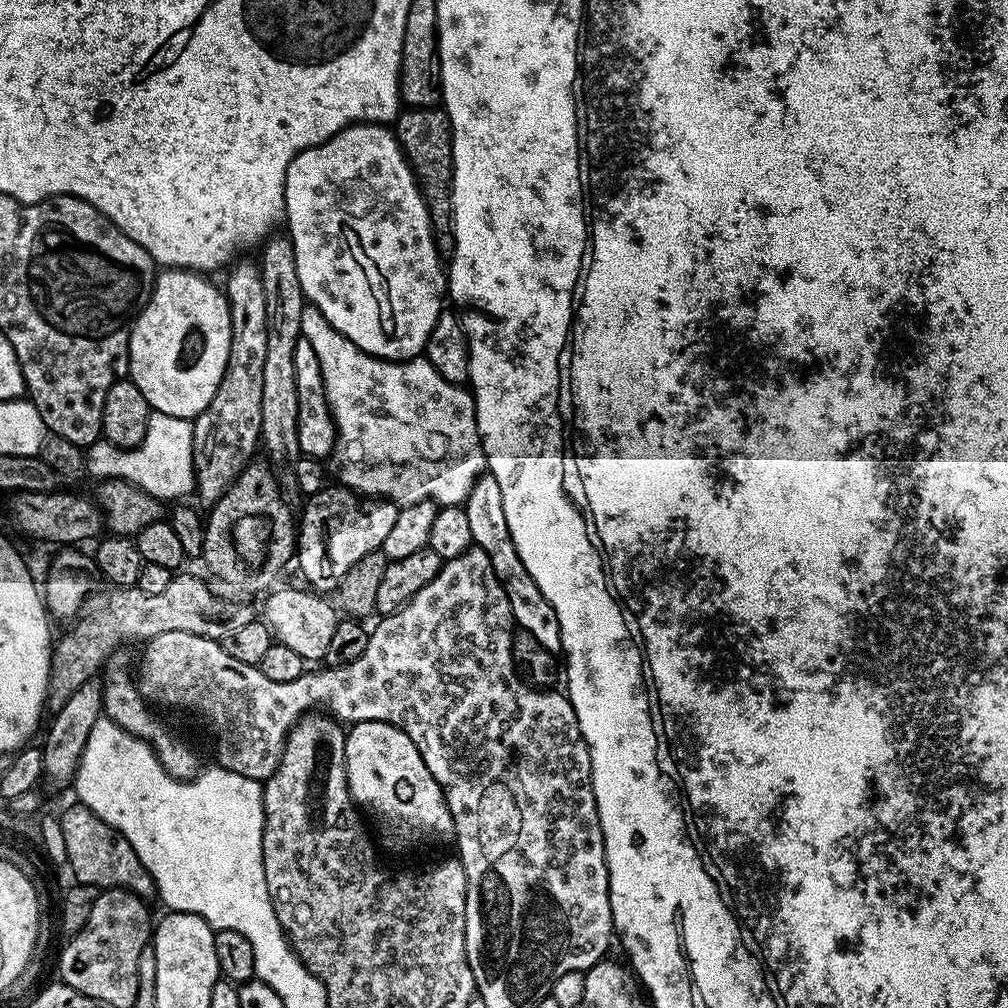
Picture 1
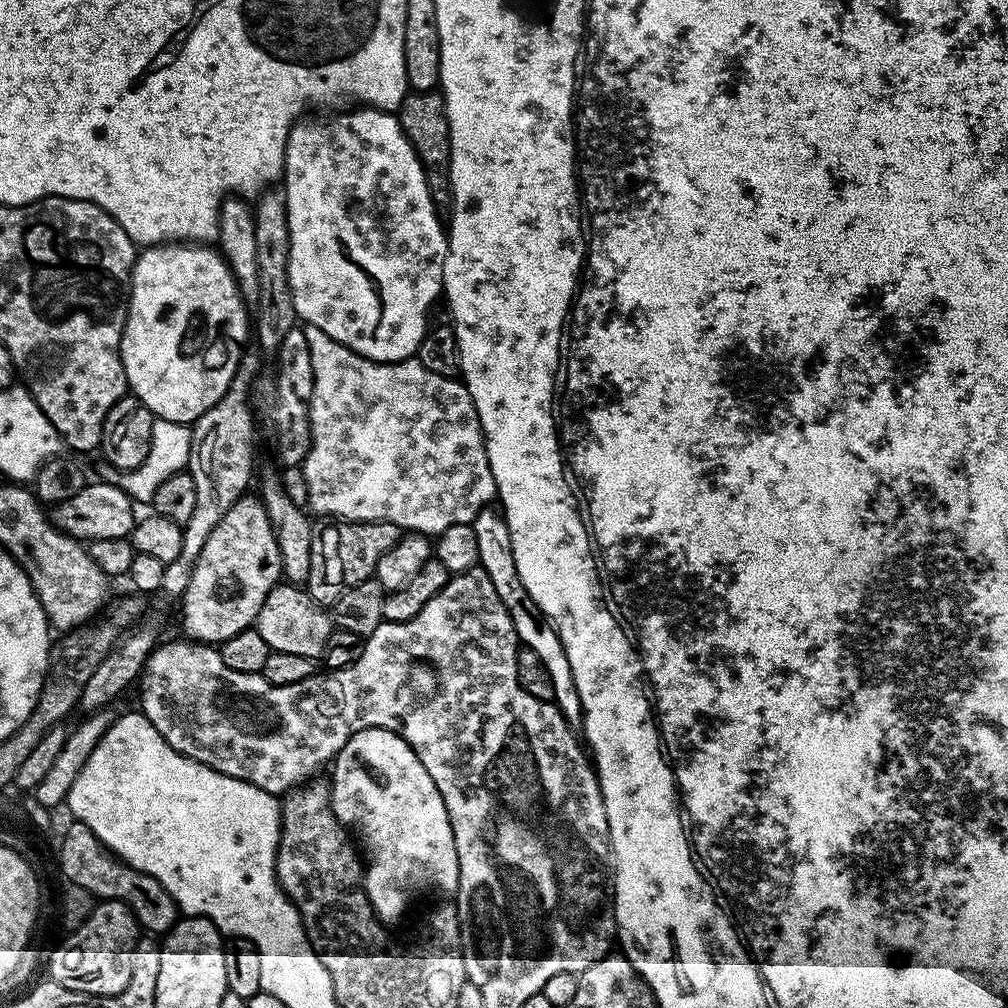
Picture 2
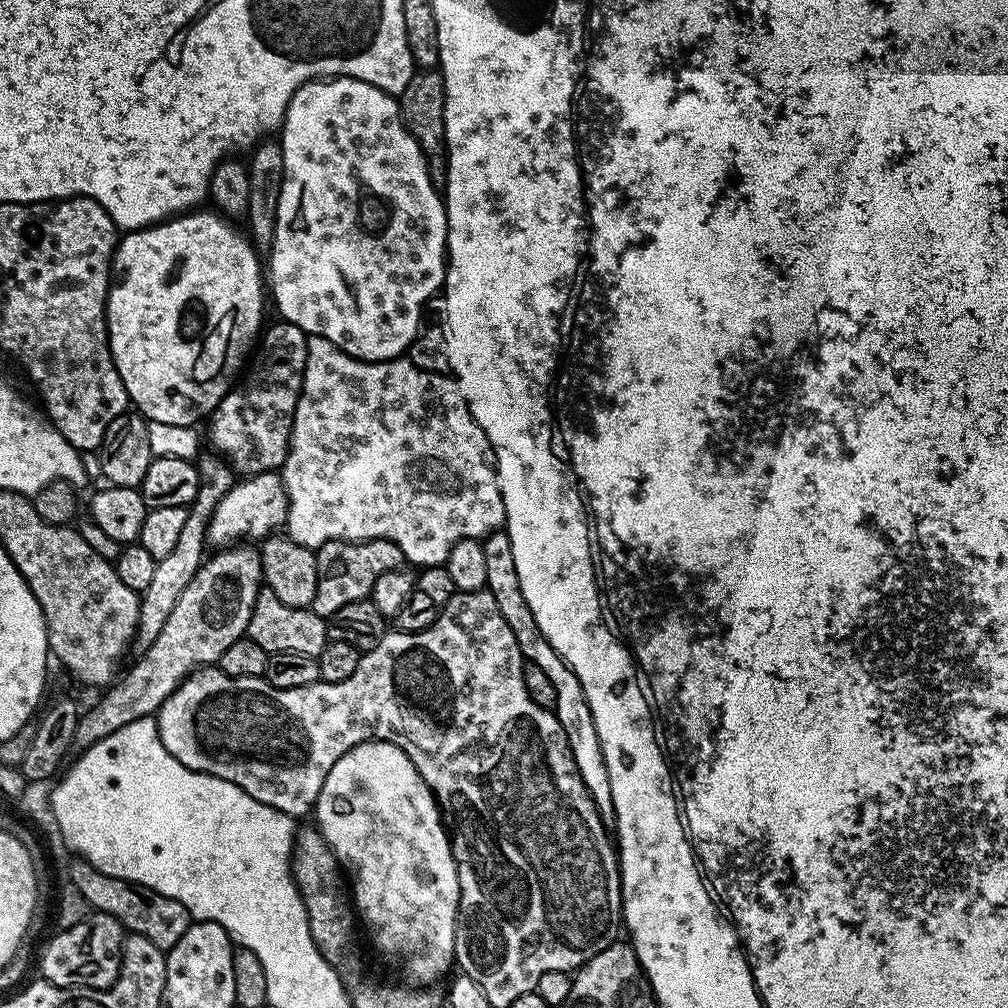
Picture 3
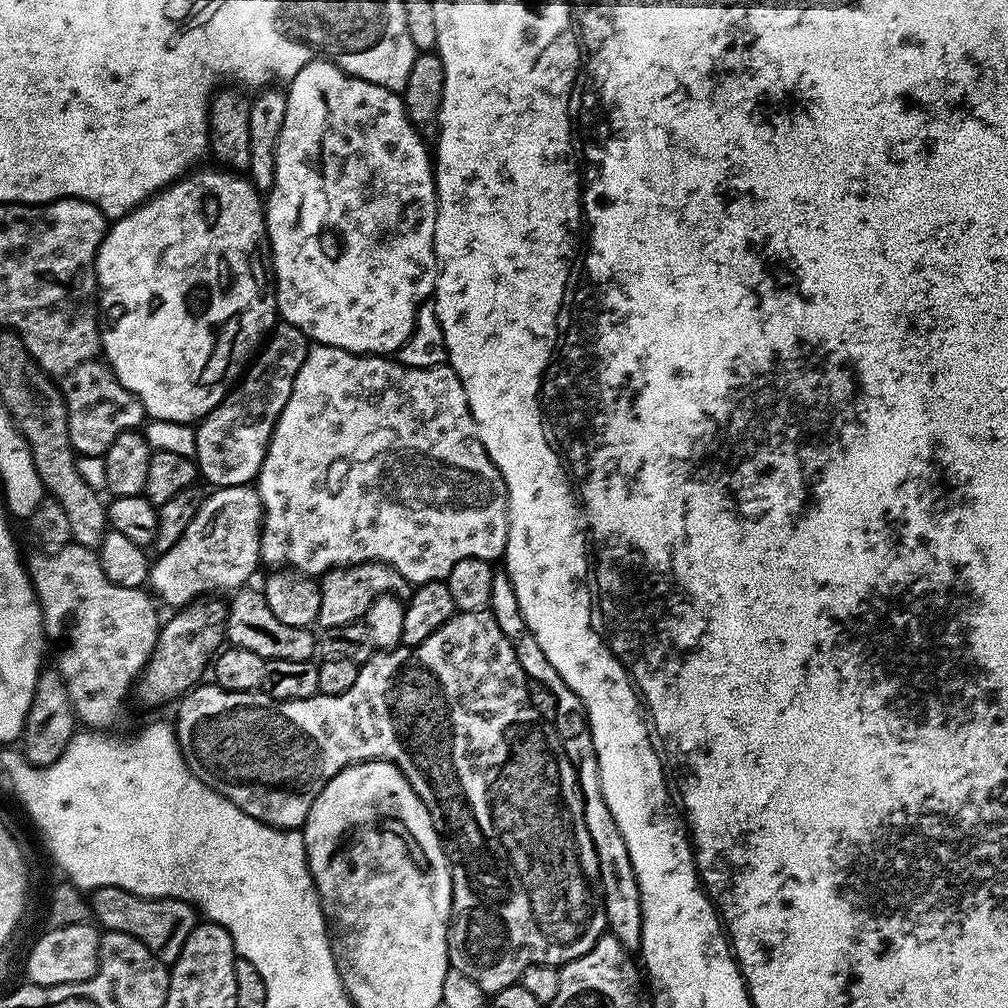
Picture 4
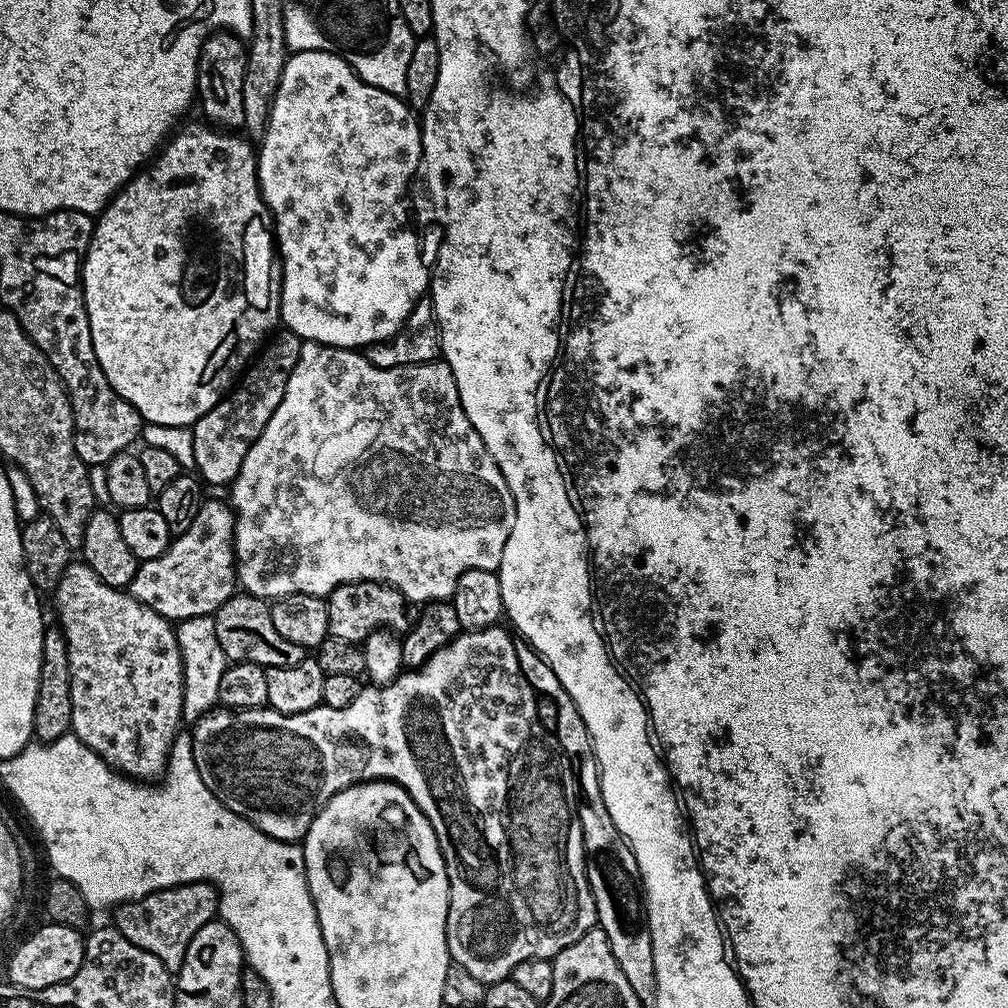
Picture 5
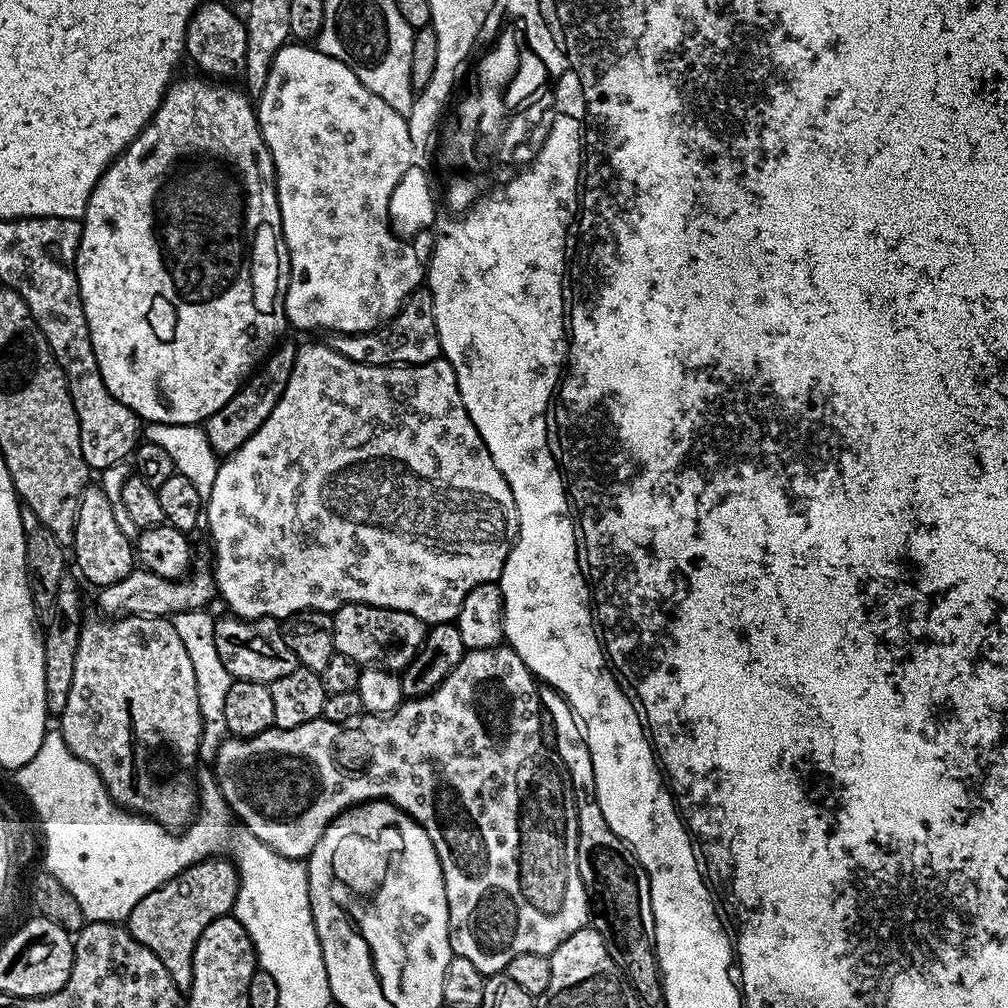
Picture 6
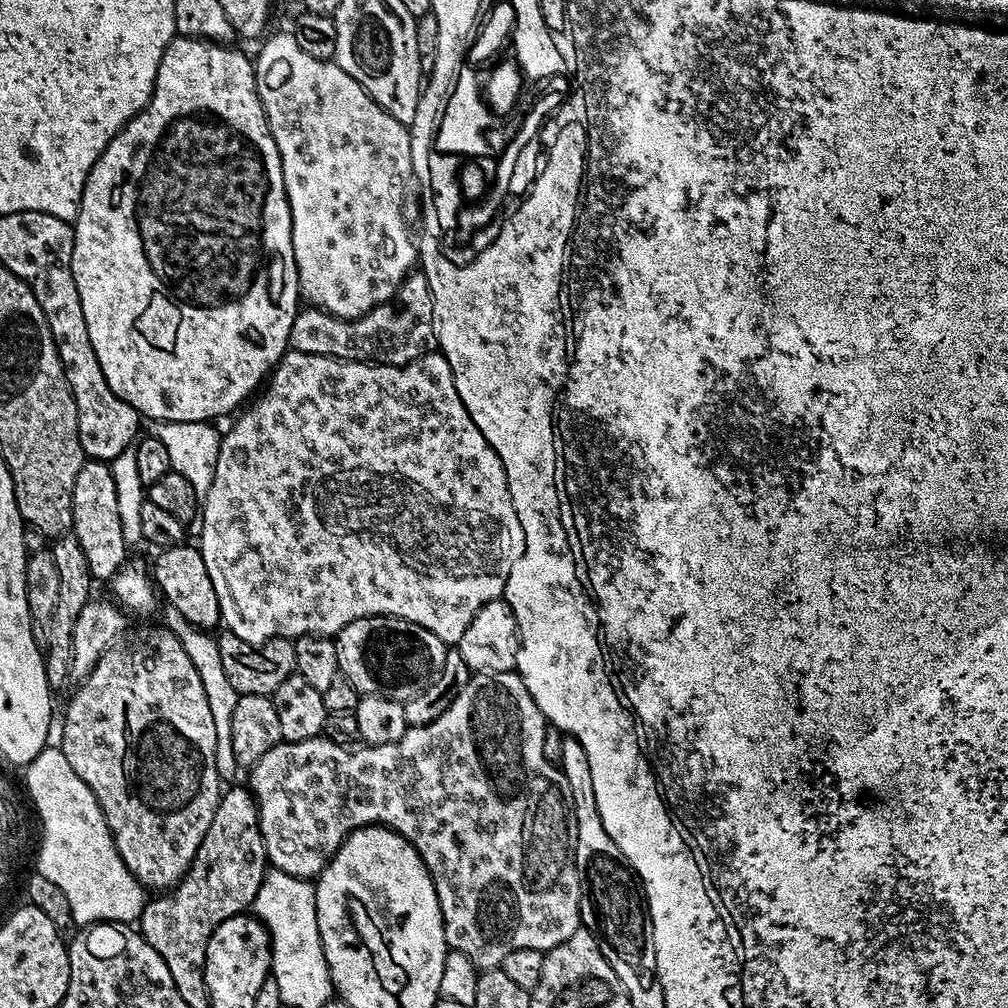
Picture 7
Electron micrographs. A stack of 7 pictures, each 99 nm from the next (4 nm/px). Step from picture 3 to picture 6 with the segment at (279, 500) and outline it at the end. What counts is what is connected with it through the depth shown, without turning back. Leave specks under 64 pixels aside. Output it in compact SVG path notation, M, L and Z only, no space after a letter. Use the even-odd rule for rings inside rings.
M197 559L193 568L189 571L188 575L182 580L170 580L164 578L158 578L153 572L146 571L141 568L135 568L130 575L127 575L122 582L115 583L114 586L108 586L101 589L98 593L98 604L106 616L162 616L169 617L175 615L178 612L188 610L201 610L210 606L210 602L217 595L215 575L211 570L209 561L208 564L204 560Z

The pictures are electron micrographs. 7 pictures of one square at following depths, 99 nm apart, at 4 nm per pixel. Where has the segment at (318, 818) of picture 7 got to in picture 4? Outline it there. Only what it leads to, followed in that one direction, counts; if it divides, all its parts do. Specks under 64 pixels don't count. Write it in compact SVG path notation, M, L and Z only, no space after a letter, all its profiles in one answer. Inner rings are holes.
M457 611L442 627L434 630L434 634L426 638L426 642L418 646L377 650L365 664L360 665L354 686L350 686L350 690L342 690L342 694L317 694L297 700L276 700L263 690L231 692L222 690L215 682L201 682L179 701L180 709L176 712L174 727L189 770L206 786L221 792L227 800L234 802L234 806L275 828L299 829L310 814L310 806L314 806L318 794L322 794L326 782L330 782L330 778L334 778L334 774L338 774L343 768L367 760L389 760L396 765L426 806L436 831L442 837L444 850L448 853L448 863L452 866L452 919L448 930L448 963L451 967L462 970L462 974L470 974L470 978L474 978L474 982L482 986L484 993L495 994L506 986L517 983L531 964L563 966L570 963L574 958L589 952L594 942L598 942L598 938L609 931L604 893L600 890L598 854L594 850L590 830L586 830L580 788L566 771L565 761L552 757L552 748L548 745L547 734L544 733L545 725L536 707L528 700L529 683L529 677L524 674L514 646L508 641L506 634L502 634L491 611Z

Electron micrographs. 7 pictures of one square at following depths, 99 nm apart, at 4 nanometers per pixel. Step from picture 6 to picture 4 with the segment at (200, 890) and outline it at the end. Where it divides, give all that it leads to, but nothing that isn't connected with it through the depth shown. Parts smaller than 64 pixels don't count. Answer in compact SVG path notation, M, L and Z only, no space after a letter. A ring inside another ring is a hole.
M114 886L95 889L91 893L90 903L92 916L101 929L121 932L142 942L151 948L166 966L175 964L178 954L182 954L186 938L195 930L198 923L197 909L184 900L165 896L139 896L130 890Z

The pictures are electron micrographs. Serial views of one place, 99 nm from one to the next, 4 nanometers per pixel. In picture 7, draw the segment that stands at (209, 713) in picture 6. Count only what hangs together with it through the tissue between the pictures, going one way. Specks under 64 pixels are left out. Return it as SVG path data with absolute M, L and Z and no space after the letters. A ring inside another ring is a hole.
M166 604L161 609L161 614L163 625L182 643L183 650L189 655L194 668L198 671L198 676L202 681L207 702L210 705L210 712L214 719L215 768L218 770L219 778L223 783L231 783L232 781L230 780L235 778L236 772L238 773L238 765L236 763L236 755L233 754L233 740L230 738L230 720L233 717L239 693L234 690L234 686L226 678L226 672L221 662L219 641L209 631L194 627L188 619L183 618L182 614L174 606Z

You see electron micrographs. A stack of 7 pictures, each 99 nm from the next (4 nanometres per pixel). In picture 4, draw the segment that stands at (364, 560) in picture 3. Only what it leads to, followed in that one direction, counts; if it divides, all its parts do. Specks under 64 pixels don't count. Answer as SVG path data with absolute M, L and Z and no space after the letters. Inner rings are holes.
M367 560L361 564L347 564L345 568L332 568L319 577L322 606L318 606L318 624L321 629L334 626L346 626L363 621L370 610L374 598L379 596L399 596L407 598L412 595L413 585L408 583L398 570L377 560Z

